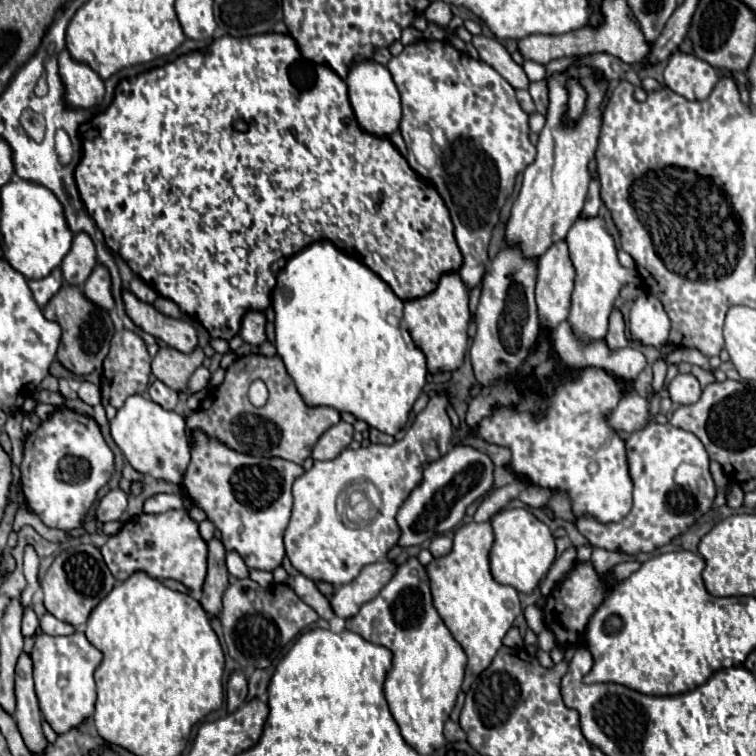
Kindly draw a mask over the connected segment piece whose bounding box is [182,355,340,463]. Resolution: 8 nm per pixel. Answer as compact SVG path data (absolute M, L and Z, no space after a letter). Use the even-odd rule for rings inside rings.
M278 355L238 357L226 369L224 383L210 389L196 411L184 409L182 417L186 421L186 435L202 431L210 439L216 439L238 453L260 457L282 457L292 463L302 463L306 457L310 457L318 437L340 421L340 413L332 407L306 405L292 377L288 375L282 357ZM256 379L262 379L270 391L268 403L260 409L248 401L248 387Z

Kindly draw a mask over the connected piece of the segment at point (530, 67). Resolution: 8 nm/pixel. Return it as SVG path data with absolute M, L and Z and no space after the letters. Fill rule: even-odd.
M526 59L522 67L524 67L524 71L526 71L526 75L528 75L530 81L540 81L540 79L546 77L546 69L540 63L536 63L536 61Z

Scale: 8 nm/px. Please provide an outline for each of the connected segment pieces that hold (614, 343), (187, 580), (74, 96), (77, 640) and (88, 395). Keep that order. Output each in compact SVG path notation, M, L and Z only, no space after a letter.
M614 309L614 313L610 315L610 329L608 329L608 335L606 335L606 345L610 347L610 349L622 349L622 347L628 347L628 339L626 339L626 335L624 335L624 319L622 319L622 315L620 315L620 311L618 309Z
M170 509L158 515L138 515L122 525L100 549L104 561L116 581L126 581L136 571L146 571L156 579L176 579L192 589L192 595L200 599L202 585L206 579L206 555L208 545L200 537L198 523L188 515L186 509Z
M68 49L58 55L60 77L66 87L66 103L70 107L94 107L104 97L104 81L86 63L72 59Z
M76 631L66 637L50 637L44 633L36 635L30 657L34 661L34 683L40 711L58 735L80 727L84 719L90 719L94 715L94 671L102 663L102 653L86 639L84 633Z
M82 381L80 389L78 389L78 397L86 403L86 405L98 405L100 403L100 387L88 381Z

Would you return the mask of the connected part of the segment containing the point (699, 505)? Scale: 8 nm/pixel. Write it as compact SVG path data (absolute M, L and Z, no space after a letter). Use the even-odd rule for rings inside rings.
M652 421L644 429L630 433L624 439L624 443L626 443L628 471L630 471L630 479L634 483L632 511L618 523L600 523L592 515L582 515L582 517L574 519L574 525L592 543L592 547L602 547L602 549L608 549L608 551L624 551L624 553L650 553L650 551L656 551L658 547L668 545L674 537L686 533L694 523L698 523L712 509L712 503L714 503L714 497L716 497L716 483L714 483L714 479L710 475L710 469L708 469L708 465L710 465L708 453L704 449L702 441L698 441L698 437L690 431L684 431L684 429L674 427L670 423L660 425L660 423ZM682 461L688 461L688 463L694 463L698 467L702 467L702 479L698 481L698 485L694 485L694 487L676 485L676 481L672 477L674 477L674 473L676 473L676 469Z

